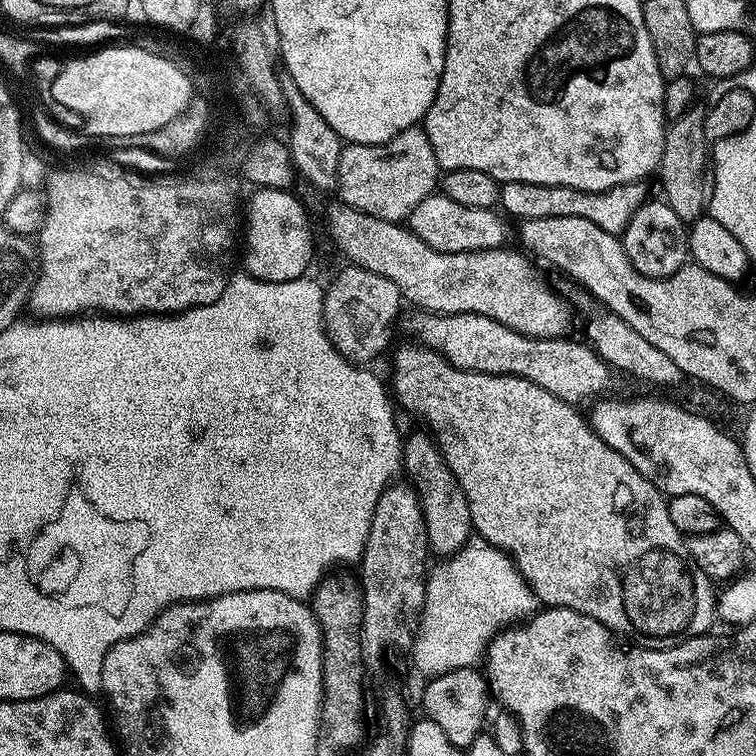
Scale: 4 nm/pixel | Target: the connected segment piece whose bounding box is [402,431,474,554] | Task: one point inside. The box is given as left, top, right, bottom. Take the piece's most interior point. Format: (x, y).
(447, 514)

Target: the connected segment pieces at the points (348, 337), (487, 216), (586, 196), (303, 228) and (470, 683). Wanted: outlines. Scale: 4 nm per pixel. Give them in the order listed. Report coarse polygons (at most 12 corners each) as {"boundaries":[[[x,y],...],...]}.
{"boundaries":[[[351,266],[324,293],[324,331],[347,360],[383,354],[398,286]],[[422,198],[406,226],[439,252],[481,252],[505,243],[491,208]],[[647,183],[583,192],[500,184],[516,222],[586,218],[623,233],[649,199]],[[279,188],[248,200],[243,271],[266,282],[305,275],[312,228]],[[475,667],[433,676],[427,719],[466,750],[485,731],[490,689]]]}

